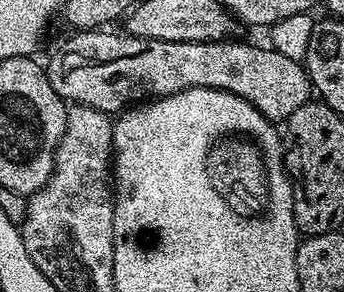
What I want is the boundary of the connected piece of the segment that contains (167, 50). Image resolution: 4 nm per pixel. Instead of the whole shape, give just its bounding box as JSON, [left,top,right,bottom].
[45,31,313,123]

